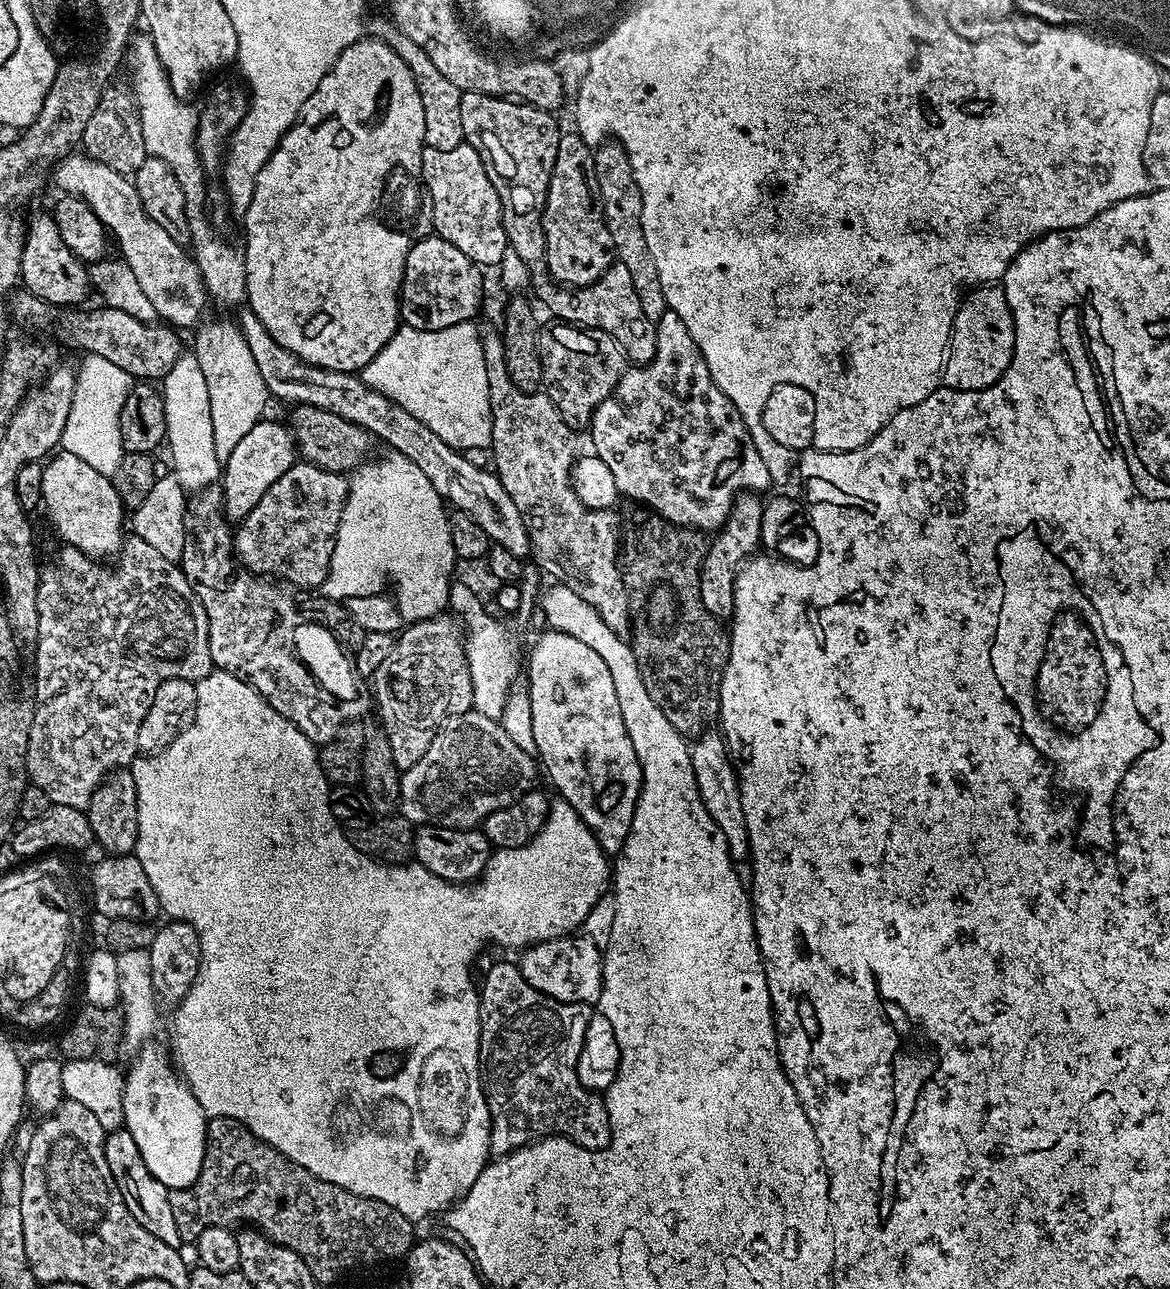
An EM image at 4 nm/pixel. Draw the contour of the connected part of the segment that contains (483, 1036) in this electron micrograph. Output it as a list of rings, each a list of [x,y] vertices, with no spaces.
[[[496,964],[484,976],[484,984],[479,985],[480,994],[480,1075],[484,1081],[484,1097],[490,1110],[490,1153],[493,1157],[499,1158],[508,1156],[514,1150],[525,1148],[535,1140],[542,1140],[546,1136],[565,1136],[567,1140],[572,1140],[576,1144],[581,1144],[584,1148],[593,1150],[603,1150],[612,1142],[612,1127],[608,1111],[604,1105],[604,1096],[597,1094],[588,1088],[584,1088],[579,1081],[576,1067],[579,1062],[579,1055],[582,1054],[583,1040],[586,1038],[586,1028],[590,1017],[590,1008],[586,1004],[567,1004],[558,1002],[530,986],[526,978],[522,978],[519,967],[512,964]]]

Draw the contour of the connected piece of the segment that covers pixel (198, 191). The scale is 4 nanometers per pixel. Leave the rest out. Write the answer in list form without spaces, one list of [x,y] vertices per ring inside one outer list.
[[[140,34],[133,39],[130,45],[130,64],[132,60],[132,84],[130,91],[136,98],[136,108],[140,112],[140,121],[142,122],[142,142],[146,142],[146,150],[149,156],[158,158],[174,170],[174,178],[178,178],[182,185],[182,194],[186,198],[186,214],[188,215],[188,232],[192,236],[191,251],[194,253],[194,259],[198,270],[204,279],[204,285],[208,291],[209,297],[220,304],[241,304],[245,303],[248,291],[246,290],[246,270],[244,269],[244,256],[236,256],[228,248],[222,246],[218,239],[210,231],[210,222],[205,215],[206,207],[203,204],[205,192],[201,189],[204,182],[204,174],[200,165],[200,156],[196,152],[196,124],[198,121],[198,112],[193,109],[191,103],[185,102],[181,97],[172,93],[172,87],[168,81],[167,74],[164,73],[162,62],[158,58],[158,50],[154,46],[152,37],[147,34]]]

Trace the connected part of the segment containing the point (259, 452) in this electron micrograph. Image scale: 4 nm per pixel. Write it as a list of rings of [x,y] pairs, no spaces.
[[[261,419],[259,424],[234,446],[234,454],[223,461],[222,464],[222,487],[224,489],[224,515],[229,521],[239,522],[246,519],[250,510],[258,506],[262,494],[286,474],[292,465],[297,463],[297,445],[293,433],[287,423],[279,424],[276,420]]]

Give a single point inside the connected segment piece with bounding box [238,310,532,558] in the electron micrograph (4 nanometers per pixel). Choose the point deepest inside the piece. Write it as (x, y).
(459, 481)

